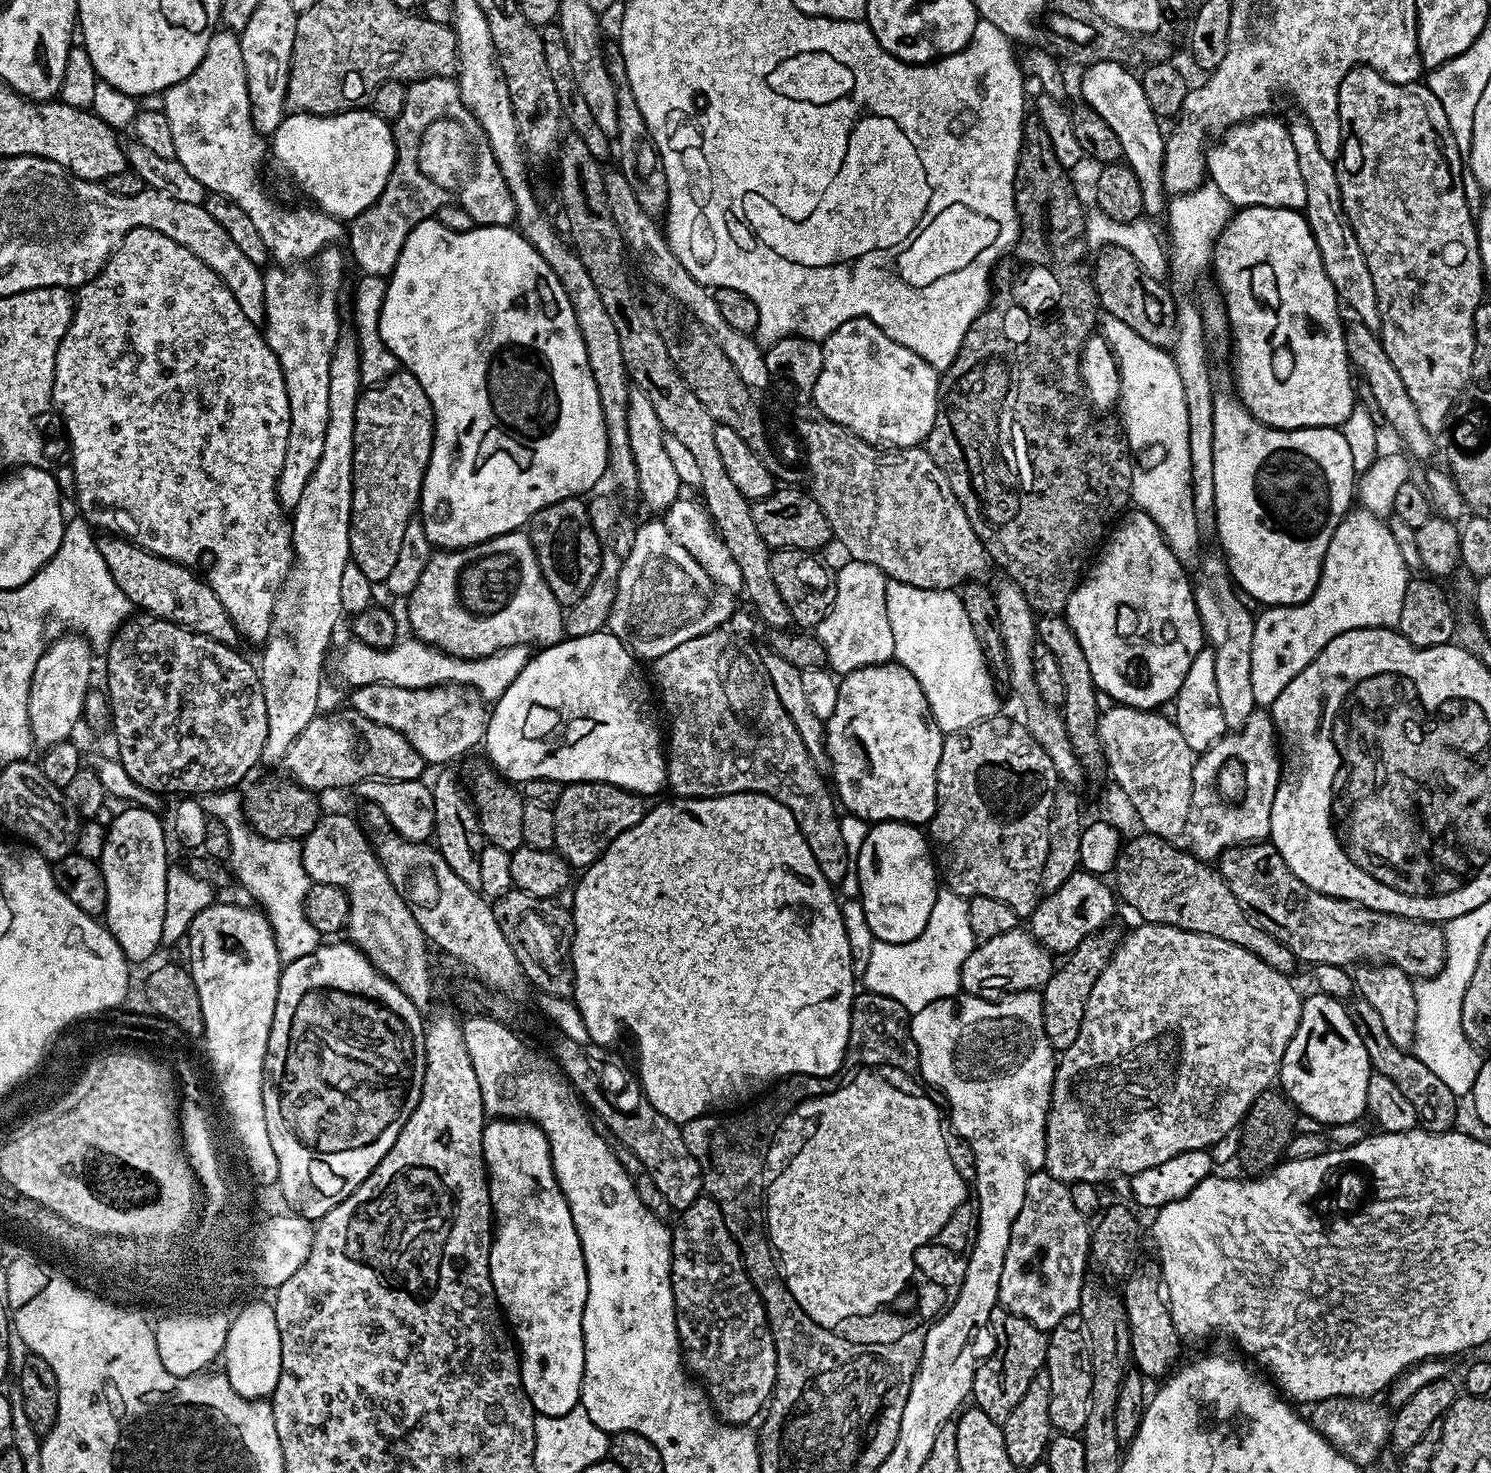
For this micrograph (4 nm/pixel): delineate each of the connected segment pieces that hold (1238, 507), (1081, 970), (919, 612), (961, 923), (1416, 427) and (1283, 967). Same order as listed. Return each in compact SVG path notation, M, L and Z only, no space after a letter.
M1232 390L1217 391L1213 400L1214 529L1228 571L1237 589L1249 601L1257 600L1260 606L1309 600L1320 580L1326 546L1330 546L1334 530L1354 504L1358 473L1354 470L1354 458L1350 458L1350 445L1339 427L1271 428L1255 420Z
M1105 926L1100 931L1090 934L1067 957L1064 965L1057 967L1048 983L1042 989L1042 1022L1046 1030L1046 1038L1050 1046L1063 1050L1074 1046L1074 1038L1078 1038L1078 1030L1082 1030L1082 1014L1086 1010L1086 1001L1098 974L1102 972L1116 951L1122 939L1122 932L1116 926Z
M889 580L886 586L886 614L890 614L890 634L894 634L895 663L902 665L922 686L932 717L941 732L957 732L971 724L977 724L987 716L997 715L996 689L989 666L980 649L974 629L963 610L963 603L955 591L939 588L926 590Z
M944 886L936 893L934 910L930 910L930 922L926 922L926 930L918 934L910 942L891 944L876 940L870 950L870 962L866 962L866 970L862 977L864 988L877 990L890 990L903 994L910 992L922 993L922 1000L934 1002L947 996L955 996L961 991L960 971L966 962L966 958L972 953L974 941L970 930L970 910L968 900L965 897L954 894L948 887Z
M1352 318L1344 326L1344 345L1348 351L1349 365L1358 373L1359 379L1370 384L1371 392L1379 403L1379 409L1385 414L1387 427L1393 428L1400 435L1401 442L1405 444L1403 447L1413 457L1430 455L1434 437L1428 433L1426 426L1422 426L1422 421L1418 418L1418 410L1414 410L1414 402L1410 402L1410 394L1406 394L1406 386L1402 386L1402 378L1398 375L1398 370L1394 370L1394 362L1386 358L1386 350L1379 335L1361 320Z
M1149 831L1141 833L1129 843L1127 841L1121 845L1114 869L1114 884L1119 899L1136 910L1141 921L1172 925L1187 932L1204 933L1234 942L1234 946L1242 946L1266 962L1266 966L1292 974L1298 967L1294 953L1252 922L1213 865L1197 859L1189 851L1183 851L1173 841L1160 835Z

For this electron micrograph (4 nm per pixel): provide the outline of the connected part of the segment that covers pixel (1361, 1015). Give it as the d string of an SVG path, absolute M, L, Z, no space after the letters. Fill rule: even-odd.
M1359 998L1353 1000L1353 1004L1347 1005L1347 1010L1358 1030L1358 1038L1362 1038L1362 1046L1366 1046L1368 1061L1372 1063L1373 1069L1386 1074L1386 1078L1390 1078L1394 1086L1398 1086L1398 1090L1406 1094L1410 1106L1414 1106L1414 1114L1423 1131L1449 1131L1456 1124L1458 1111L1458 1097L1452 1093L1450 1086L1446 1086L1446 1082L1442 1082L1442 1078L1438 1078L1438 1074L1434 1074L1434 1070L1430 1070L1430 1066L1422 1063L1411 1051L1394 1046L1394 1042L1390 1042L1380 1015L1375 1012L1374 1006L1370 1006L1370 1002Z

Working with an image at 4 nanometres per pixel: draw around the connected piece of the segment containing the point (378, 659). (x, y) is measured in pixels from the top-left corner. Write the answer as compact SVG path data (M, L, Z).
M349 639L349 644L336 656L336 672L352 688L367 684L393 684L403 688L459 686L464 690L476 688L475 695L481 701L495 702L510 686L510 682L514 682L514 678L522 674L530 659L530 648L526 644L503 648L500 652L477 660L463 660L460 656L442 652L421 640L407 639L401 639L388 649L375 649L374 646L364 645L358 639Z

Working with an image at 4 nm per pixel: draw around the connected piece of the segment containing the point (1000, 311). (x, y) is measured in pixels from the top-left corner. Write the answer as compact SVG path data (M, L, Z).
M1034 114L1025 115L1018 166L1016 167L1016 181L1014 182L1016 212L1020 216L1016 246L1011 249L1009 255L1003 257L1000 263L995 265L991 282L994 291L987 301L987 307L983 314L974 318L970 330L966 330L964 341L954 362L949 368L943 369L940 376L940 401L936 403L934 426L926 441L926 451L946 474L958 502L966 510L966 518L970 518L970 526L974 526L978 538L984 544L984 551L987 552L989 561L995 567L997 564L1004 571L1001 573L1024 591L1029 606L1034 613L1040 616L1055 616L1063 613L1064 608L1068 605L1070 594L1082 579L1082 573L1085 571L1090 557L1097 551L1101 541L1105 539L1113 521L1129 507L1134 471L1134 457L1128 450L1128 442L1124 439L1121 429L1117 425L1115 428L1114 425L1107 424L1104 421L1107 419L1097 418L1093 415L1082 391L1080 349L1083 348L1085 341L1093 335L1094 329L1097 327L1098 301L1096 284L1092 280L1089 261L1088 264L1084 261L1090 251L1090 245L1086 238L1086 207L1084 208L1084 204L1080 201L1080 196L1076 193L1076 188L1068 176L1071 176L1069 169L1064 168L1062 162L1058 162L1058 158L1050 146L1050 134L1046 134L1046 126L1042 126L1042 122Z

